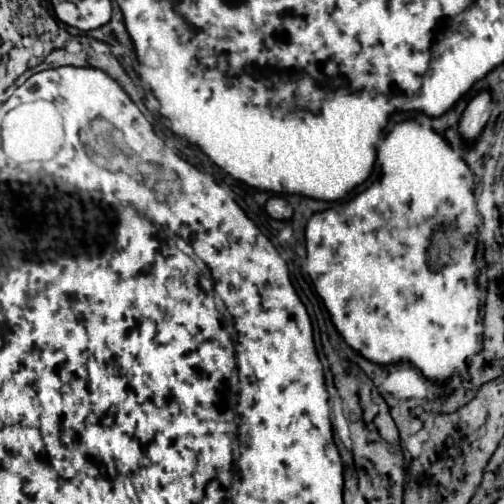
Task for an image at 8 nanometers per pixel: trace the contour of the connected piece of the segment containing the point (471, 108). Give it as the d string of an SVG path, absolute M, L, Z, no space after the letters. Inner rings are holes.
M482 90L468 102L462 114L462 122L460 122L462 136L470 142L478 138L478 134L482 132L482 128L490 118L490 112L492 112L492 96L488 90Z

